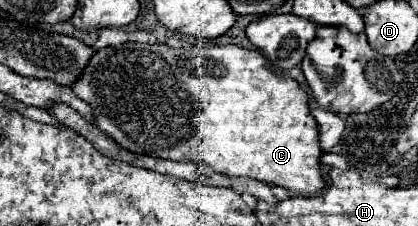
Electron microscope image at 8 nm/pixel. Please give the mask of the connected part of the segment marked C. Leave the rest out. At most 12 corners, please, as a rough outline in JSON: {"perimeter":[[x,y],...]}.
{"perimeter":[[235,44],[97,50],[123,148],[313,196],[307,94]]}

